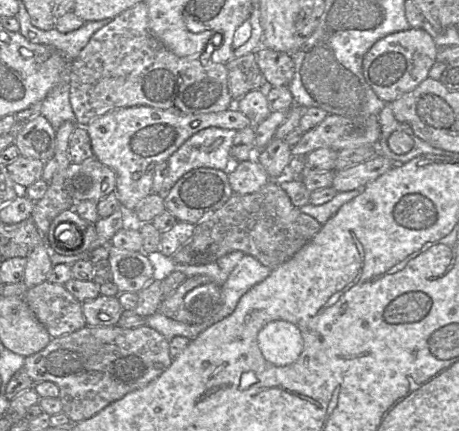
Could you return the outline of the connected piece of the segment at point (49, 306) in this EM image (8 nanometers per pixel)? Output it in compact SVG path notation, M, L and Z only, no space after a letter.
M46 280L29 288L23 299L52 338L87 325L82 303L64 285Z

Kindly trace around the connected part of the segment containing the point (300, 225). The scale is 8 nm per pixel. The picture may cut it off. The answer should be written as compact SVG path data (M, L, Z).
M277 180L269 182L259 191L247 194L233 194L226 203L195 225L192 237L172 256L174 262L188 265L204 265L216 261L233 251L251 255L261 264L275 269L292 258L320 230L322 225L313 217L295 207Z

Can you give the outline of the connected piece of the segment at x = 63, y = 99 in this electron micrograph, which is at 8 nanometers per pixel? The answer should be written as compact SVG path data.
M67 80L60 82L43 99L41 115L55 130L66 121L75 121L75 114L70 103L70 85Z

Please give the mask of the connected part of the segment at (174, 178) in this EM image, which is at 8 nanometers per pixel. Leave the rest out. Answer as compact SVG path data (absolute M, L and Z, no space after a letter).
M217 127L206 128L186 140L168 159L169 173L164 181L164 194L186 173L197 168L213 168L224 171L228 165L238 162L231 159L230 150L237 134L236 130Z

